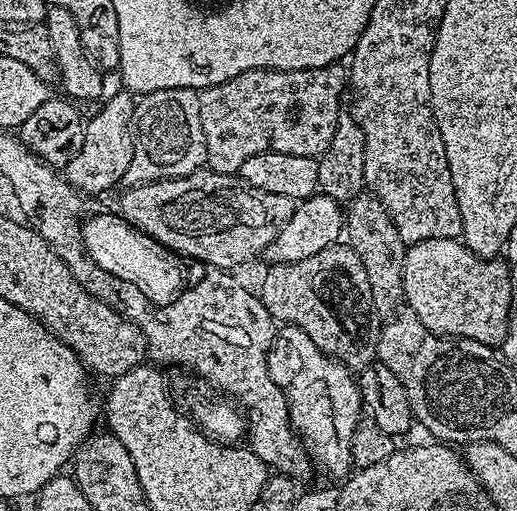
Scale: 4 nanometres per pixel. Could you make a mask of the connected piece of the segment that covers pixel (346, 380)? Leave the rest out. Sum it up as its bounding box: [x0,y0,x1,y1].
[268,324,362,480]

